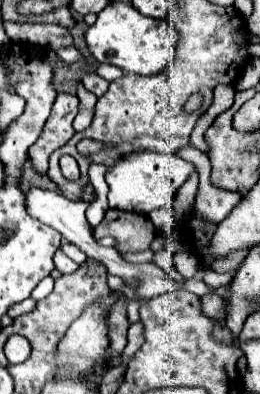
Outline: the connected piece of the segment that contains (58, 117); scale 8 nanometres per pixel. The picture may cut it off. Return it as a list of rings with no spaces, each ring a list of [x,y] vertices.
[[[60,93],[54,101],[52,113],[50,113],[40,137],[28,149],[28,157],[32,159],[34,167],[42,175],[46,175],[48,157],[52,155],[52,151],[60,149],[62,145],[66,145],[72,139],[72,135],[74,135],[72,121],[78,115],[78,107],[80,107],[78,97],[68,95],[68,93]]]

